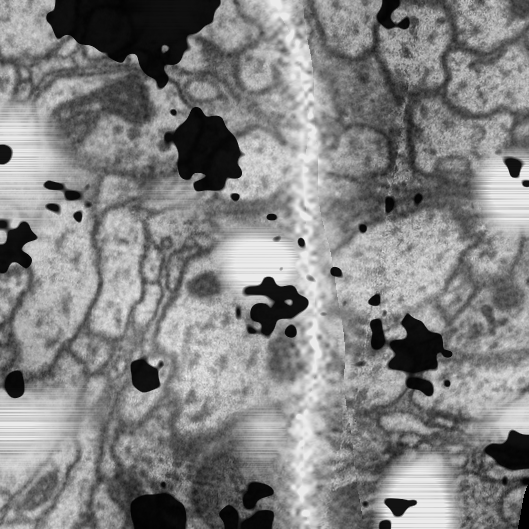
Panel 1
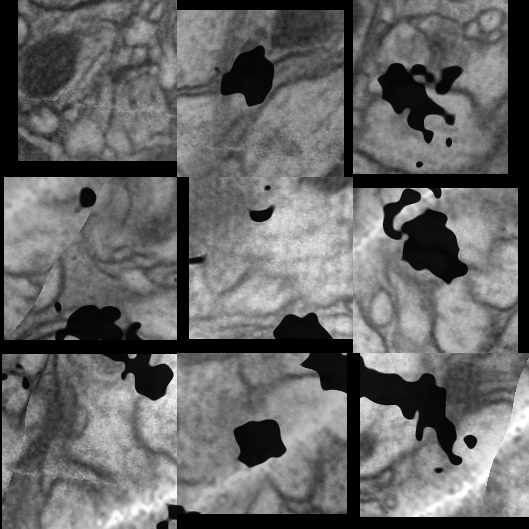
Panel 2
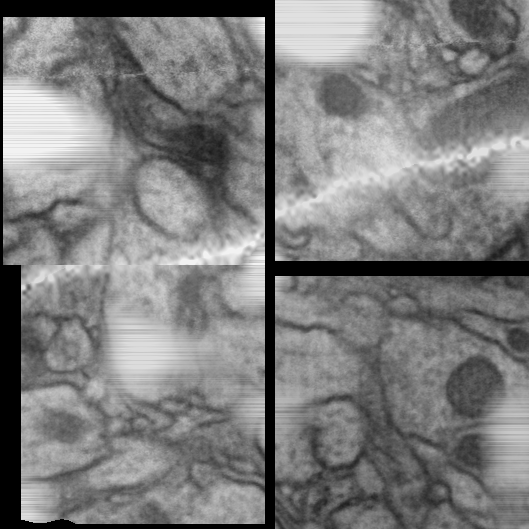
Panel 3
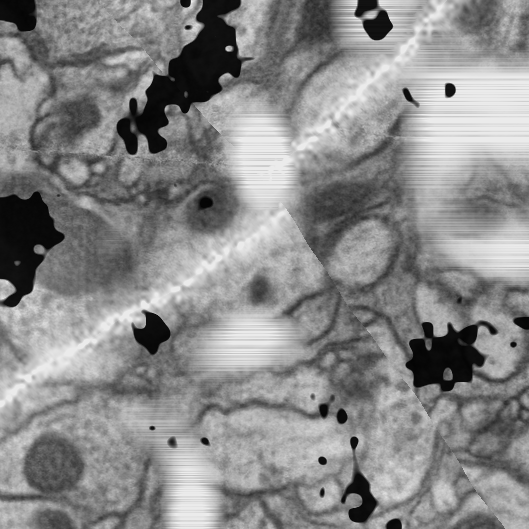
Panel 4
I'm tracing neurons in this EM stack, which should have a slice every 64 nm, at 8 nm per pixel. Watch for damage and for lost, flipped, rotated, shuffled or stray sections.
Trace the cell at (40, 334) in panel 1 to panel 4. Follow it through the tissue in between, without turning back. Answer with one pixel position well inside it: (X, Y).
(257, 449)

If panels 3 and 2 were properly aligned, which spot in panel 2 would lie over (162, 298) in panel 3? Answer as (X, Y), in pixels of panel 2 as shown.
(523, 507)

